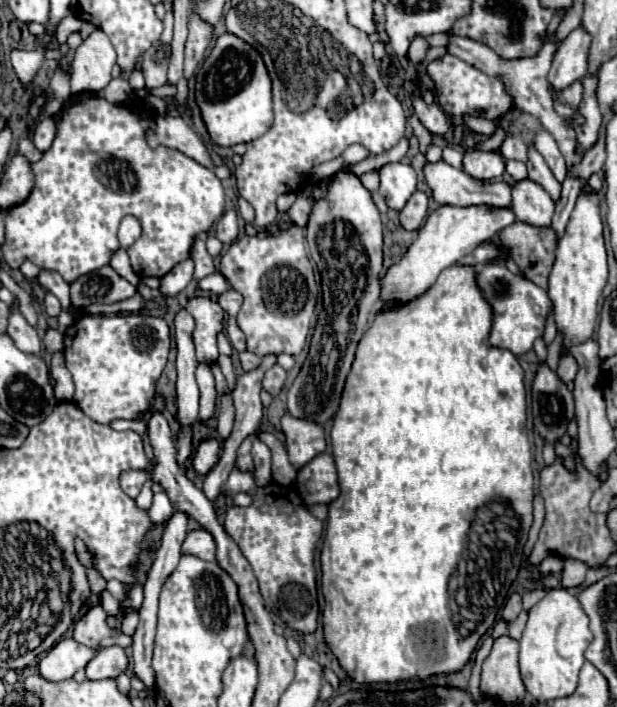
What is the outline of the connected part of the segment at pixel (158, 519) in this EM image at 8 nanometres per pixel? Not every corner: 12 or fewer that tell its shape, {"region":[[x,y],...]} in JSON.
{"region":[[160,491],[154,495],[148,517],[166,523],[172,517],[172,503]]}

